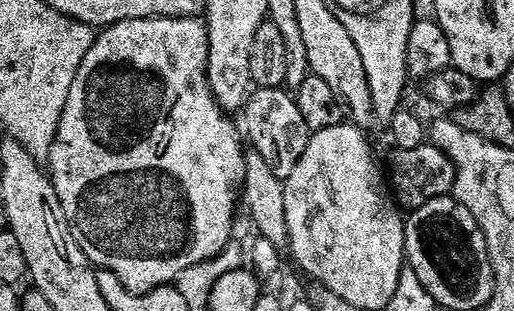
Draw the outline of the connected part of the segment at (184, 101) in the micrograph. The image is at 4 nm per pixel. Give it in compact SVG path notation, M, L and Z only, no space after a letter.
M200 18L132 19L104 28L91 45L87 57L83 57L83 65L79 65L79 73L71 85L71 93L59 121L59 133L47 156L47 174L55 185L59 205L63 205L63 213L79 249L83 249L94 268L115 273L122 285L136 295L146 295L160 287L176 284L185 269L215 258L234 238L233 218L237 215L237 207L239 211L239 192L245 181L247 151L241 148L243 135L239 127L237 132L236 125L229 120L232 118L217 104L216 97L211 93L207 77L208 60L209 30Z

